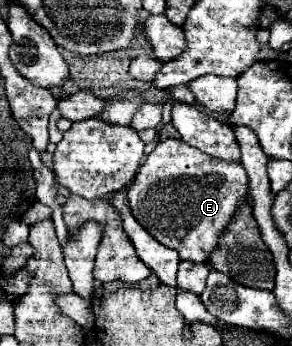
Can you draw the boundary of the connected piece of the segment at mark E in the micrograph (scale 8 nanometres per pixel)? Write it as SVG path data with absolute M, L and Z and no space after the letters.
M168 138L158 142L156 148L146 156L146 162L140 166L134 182L128 186L128 202L134 212L134 218L164 246L176 250L182 260L190 262L208 262L210 254L218 248L218 238L232 222L242 202L250 202L248 176L244 166L234 160L216 160L200 152L198 148L188 146L184 140Z

